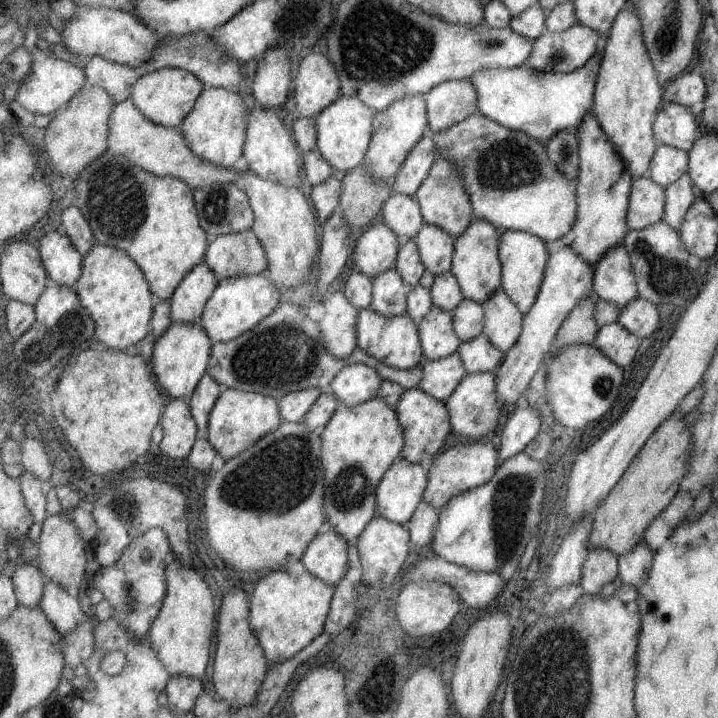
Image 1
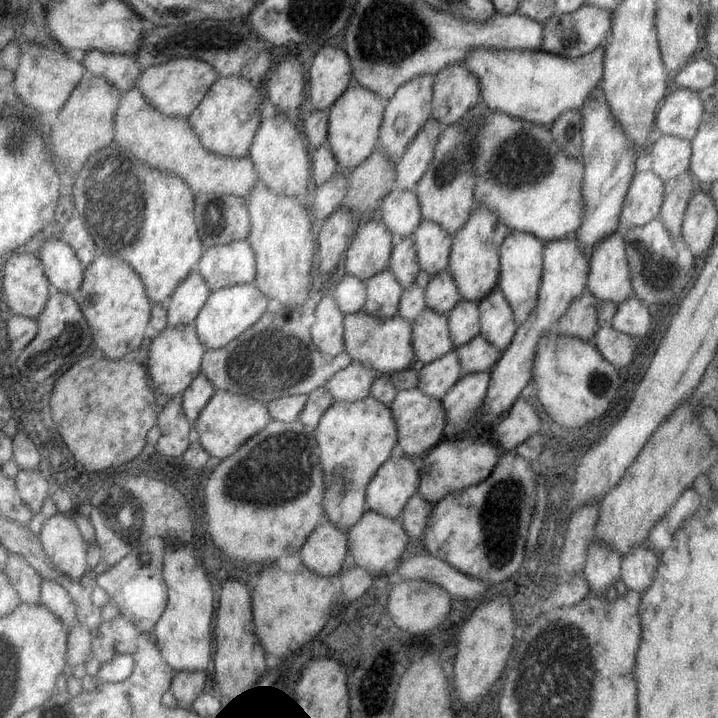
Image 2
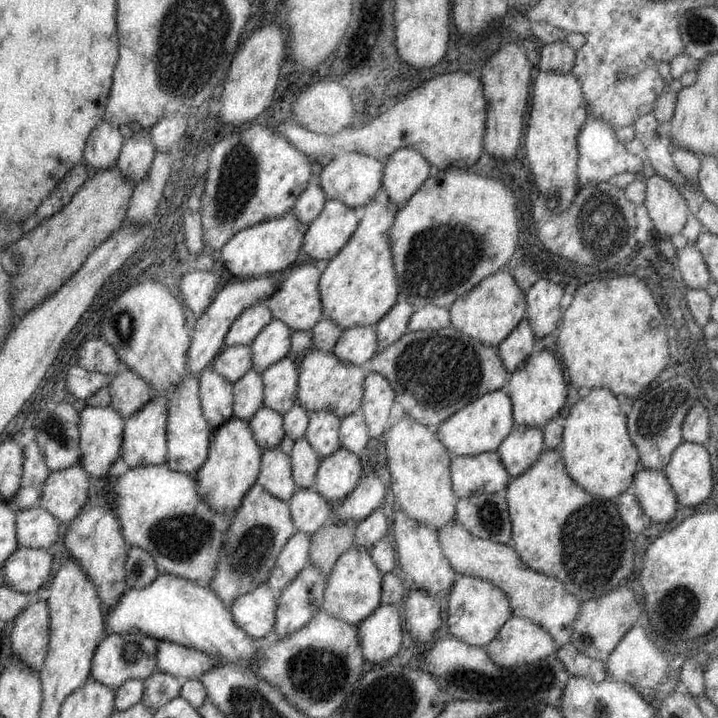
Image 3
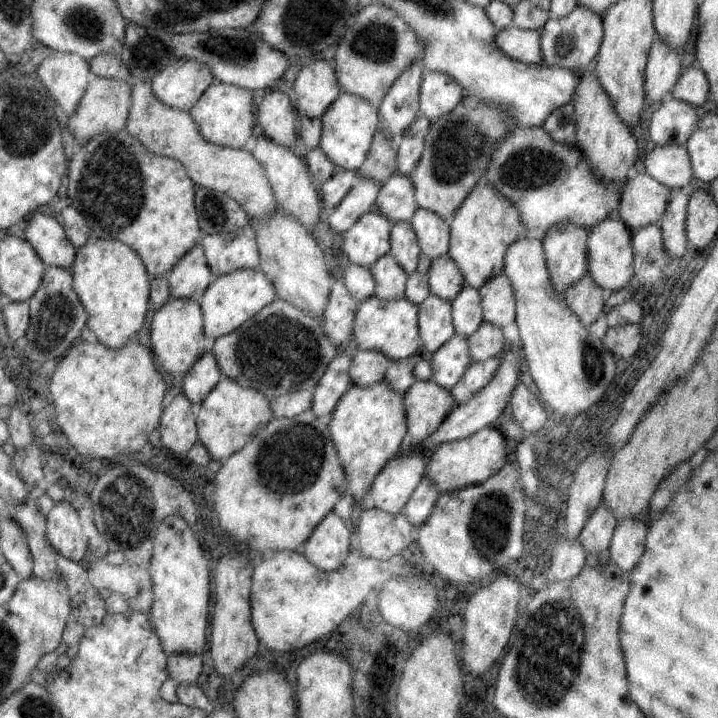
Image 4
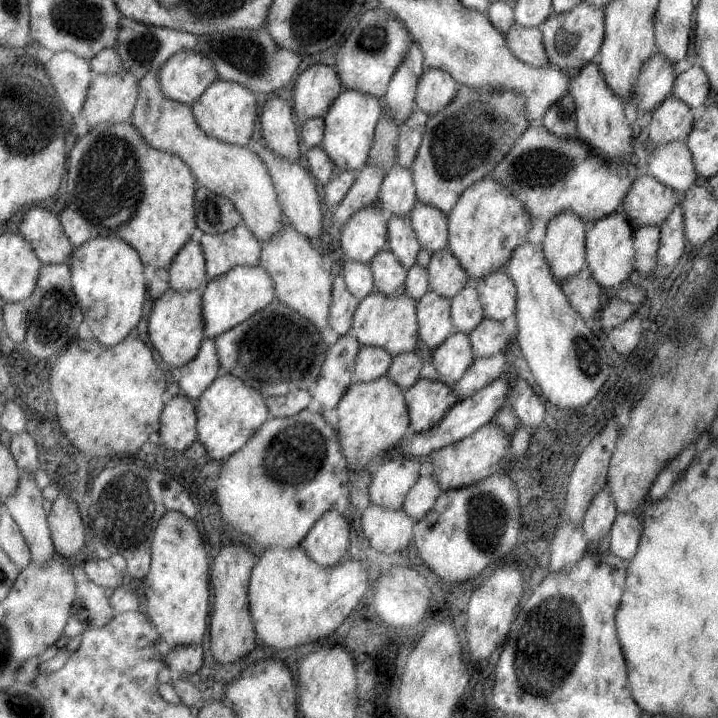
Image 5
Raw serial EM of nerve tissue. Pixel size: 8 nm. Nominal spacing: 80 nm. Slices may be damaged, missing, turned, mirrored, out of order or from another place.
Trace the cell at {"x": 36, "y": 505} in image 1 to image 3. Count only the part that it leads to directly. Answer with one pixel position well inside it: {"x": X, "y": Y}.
{"x": 696, "y": 274}

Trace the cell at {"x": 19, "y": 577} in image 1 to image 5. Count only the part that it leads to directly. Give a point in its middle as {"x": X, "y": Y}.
{"x": 9, "y": 539}

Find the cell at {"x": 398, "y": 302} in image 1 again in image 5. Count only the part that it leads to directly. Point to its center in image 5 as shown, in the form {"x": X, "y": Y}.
{"x": 388, "y": 274}

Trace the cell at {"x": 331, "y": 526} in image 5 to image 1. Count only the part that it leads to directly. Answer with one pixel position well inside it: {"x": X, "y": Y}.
{"x": 326, "y": 557}

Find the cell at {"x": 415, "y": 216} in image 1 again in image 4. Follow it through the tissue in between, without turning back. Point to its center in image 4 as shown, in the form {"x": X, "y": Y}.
{"x": 396, "y": 202}

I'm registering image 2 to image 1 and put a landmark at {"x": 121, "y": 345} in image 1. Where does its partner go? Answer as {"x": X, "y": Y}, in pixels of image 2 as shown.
{"x": 119, "y": 355}

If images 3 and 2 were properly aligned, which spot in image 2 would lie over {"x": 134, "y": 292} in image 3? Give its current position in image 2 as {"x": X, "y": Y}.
{"x": 588, "y": 410}

